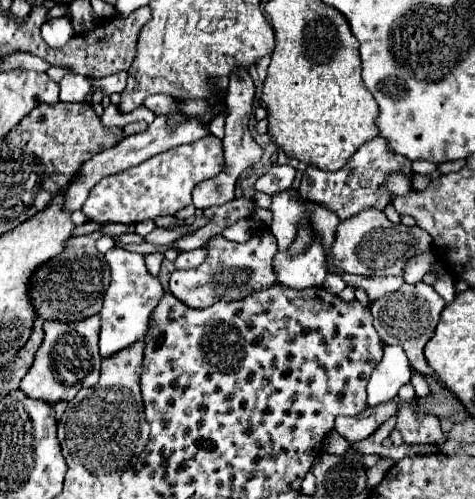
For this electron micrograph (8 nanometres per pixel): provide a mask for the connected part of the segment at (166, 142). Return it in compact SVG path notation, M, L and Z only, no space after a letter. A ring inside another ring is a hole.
M159 115L159 117L155 117L155 121L143 133L129 135L121 143L117 143L115 147L105 149L105 151L97 153L93 159L85 161L81 165L81 169L75 173L75 177L69 181L69 185L59 193L63 197L63 209L69 211L69 213L81 209L81 205L85 203L85 199L89 195L89 189L95 187L103 177L115 175L115 173L121 173L121 171L133 167L133 165L139 165L139 161L145 161L147 157L153 157L153 155L157 155L157 153L161 153L165 149L171 149L171 147L177 147L177 145L183 145L183 143L193 143L193 141L199 141L199 139L211 135L209 125L201 123L201 119L197 119L197 117L189 117L187 121L183 119L175 127L171 127L167 121L169 121L167 115Z

